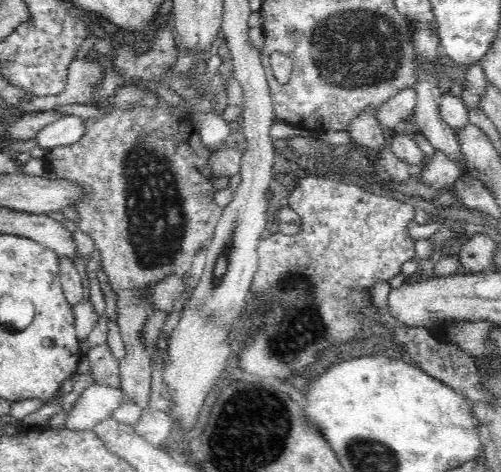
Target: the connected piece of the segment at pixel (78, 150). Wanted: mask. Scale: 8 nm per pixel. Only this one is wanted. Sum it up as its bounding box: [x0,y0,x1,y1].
[44,23,223,411]

